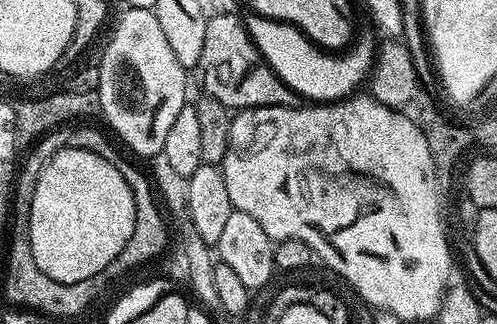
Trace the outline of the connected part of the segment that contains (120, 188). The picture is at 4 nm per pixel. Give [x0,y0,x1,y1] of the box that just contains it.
[28,147,134,283]

